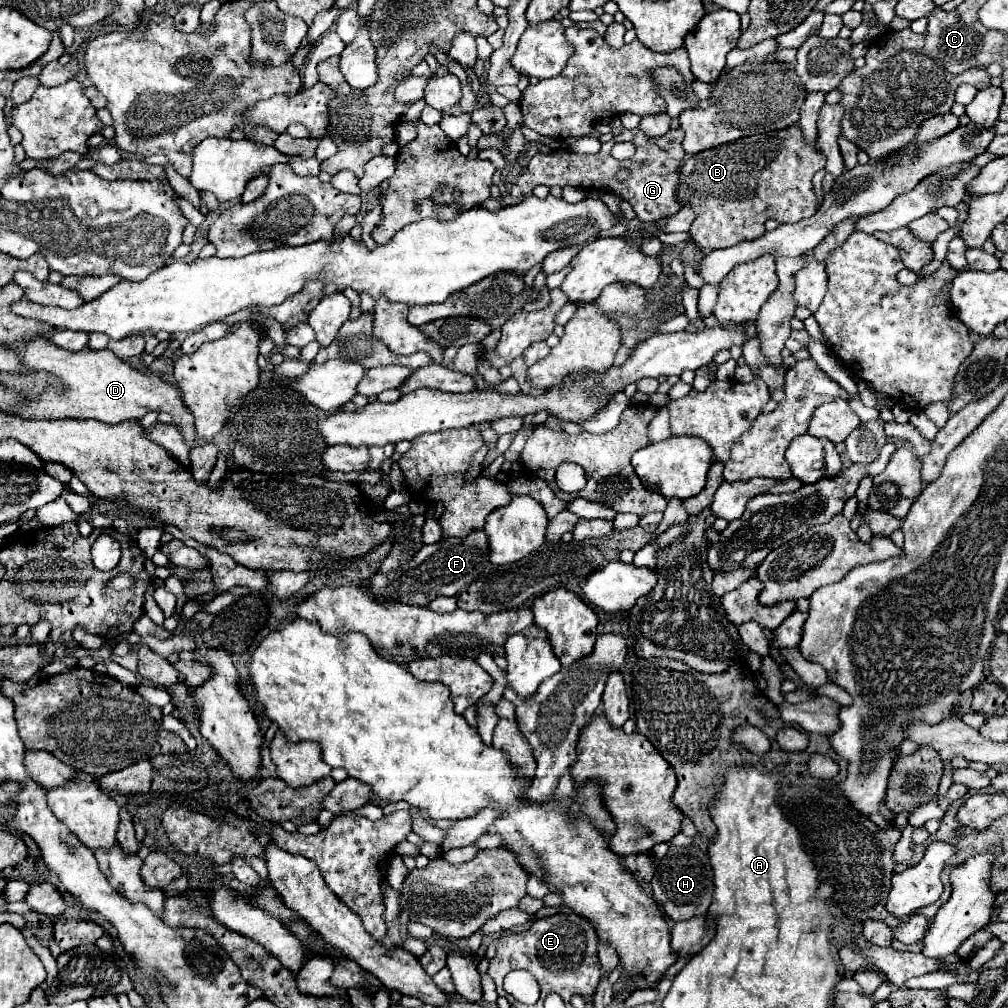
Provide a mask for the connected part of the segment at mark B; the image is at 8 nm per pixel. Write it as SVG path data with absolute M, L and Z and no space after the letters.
M799 126L787 128L783 132L745 136L735 142L711 148L707 152L687 156L679 178L679 202L691 204L697 212L697 218L689 230L691 238L695 240L695 244L699 244L703 252L713 252L719 248L729 248L729 246L747 242L747 240L757 240L759 236L765 234L765 222L769 218L775 218L785 224L811 218L813 214L817 214L821 206L813 192L811 178L821 168L825 168L823 152L815 148L807 148L807 144L803 144Z

